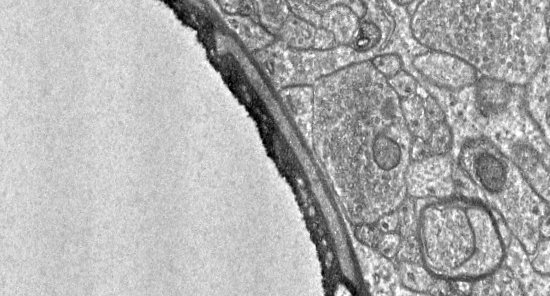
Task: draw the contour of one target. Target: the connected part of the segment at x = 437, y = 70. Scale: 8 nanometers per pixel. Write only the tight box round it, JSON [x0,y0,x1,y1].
[414,50,480,89]

